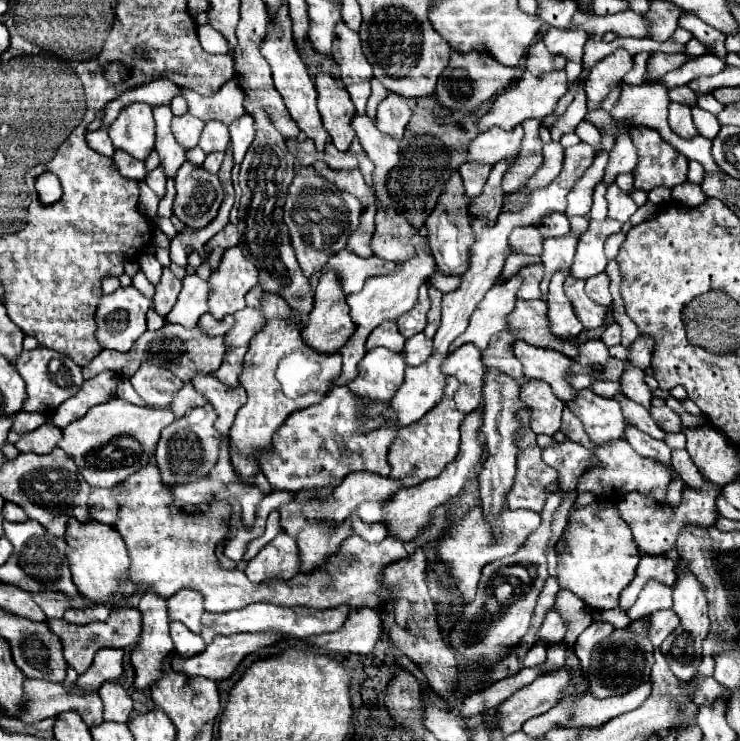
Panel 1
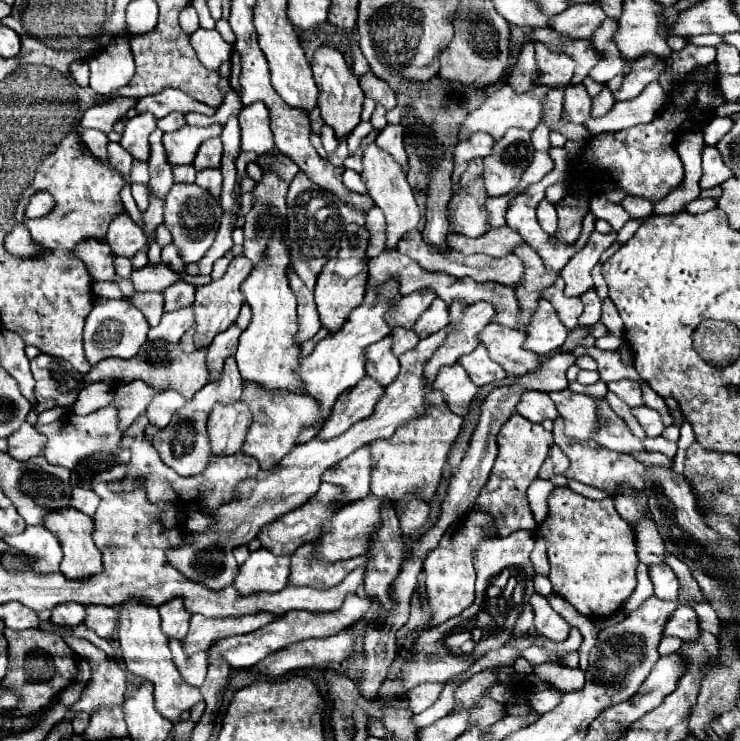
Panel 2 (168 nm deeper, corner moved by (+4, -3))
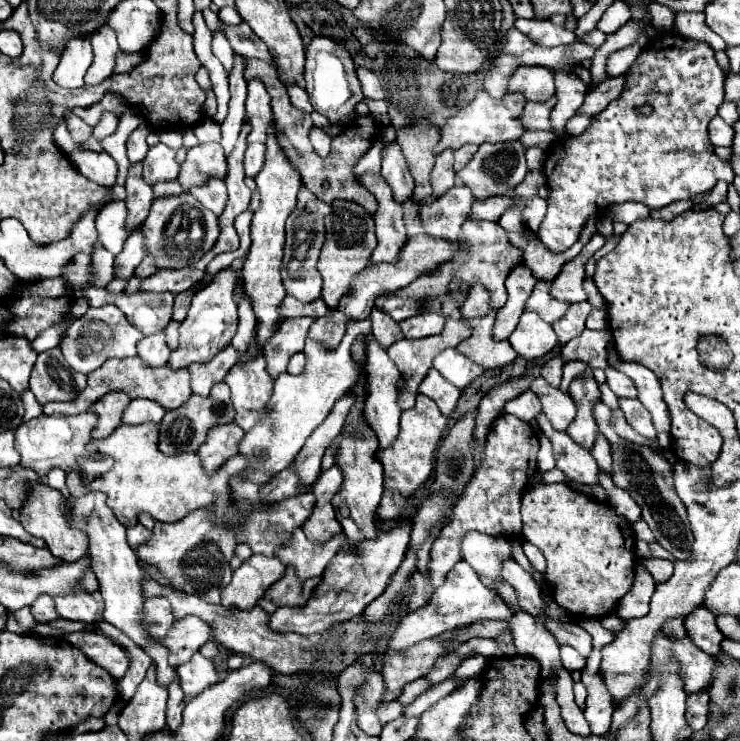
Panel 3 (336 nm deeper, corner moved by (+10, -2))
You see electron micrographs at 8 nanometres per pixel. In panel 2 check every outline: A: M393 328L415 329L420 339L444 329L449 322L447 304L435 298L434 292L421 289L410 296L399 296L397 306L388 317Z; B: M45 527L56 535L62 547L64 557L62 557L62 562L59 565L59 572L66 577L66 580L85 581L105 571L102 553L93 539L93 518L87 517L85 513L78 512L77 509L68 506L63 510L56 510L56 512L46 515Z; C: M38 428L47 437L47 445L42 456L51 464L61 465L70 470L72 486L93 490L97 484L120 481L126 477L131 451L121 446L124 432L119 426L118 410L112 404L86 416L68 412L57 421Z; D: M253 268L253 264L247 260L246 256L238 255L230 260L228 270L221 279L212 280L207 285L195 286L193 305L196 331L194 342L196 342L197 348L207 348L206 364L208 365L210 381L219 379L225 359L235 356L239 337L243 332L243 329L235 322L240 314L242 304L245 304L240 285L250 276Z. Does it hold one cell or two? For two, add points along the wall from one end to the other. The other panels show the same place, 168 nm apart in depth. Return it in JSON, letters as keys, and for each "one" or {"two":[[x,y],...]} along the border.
{"A":{"two":[[434,297],[429,306],[417,319],[414,324],[415,328]]},"B":"one","C":"one","D":{"two":[[234,322],[222,330],[206,347]]}}

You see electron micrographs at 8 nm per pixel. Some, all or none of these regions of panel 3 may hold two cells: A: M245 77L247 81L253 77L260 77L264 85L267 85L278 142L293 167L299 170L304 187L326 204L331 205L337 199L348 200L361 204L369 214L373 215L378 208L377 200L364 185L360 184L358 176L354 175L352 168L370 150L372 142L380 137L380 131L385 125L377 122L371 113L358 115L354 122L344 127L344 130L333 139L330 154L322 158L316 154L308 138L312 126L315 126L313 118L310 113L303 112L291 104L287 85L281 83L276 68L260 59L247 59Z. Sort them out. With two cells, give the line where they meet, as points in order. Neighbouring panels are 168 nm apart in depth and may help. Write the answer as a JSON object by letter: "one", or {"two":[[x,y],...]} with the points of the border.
{"A":"one"}

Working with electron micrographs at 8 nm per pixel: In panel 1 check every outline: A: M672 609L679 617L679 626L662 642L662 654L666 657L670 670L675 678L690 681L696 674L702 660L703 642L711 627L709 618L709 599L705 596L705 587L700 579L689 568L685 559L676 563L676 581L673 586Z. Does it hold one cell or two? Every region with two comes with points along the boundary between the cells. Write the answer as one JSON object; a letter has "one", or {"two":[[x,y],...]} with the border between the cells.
{"A":"one"}

